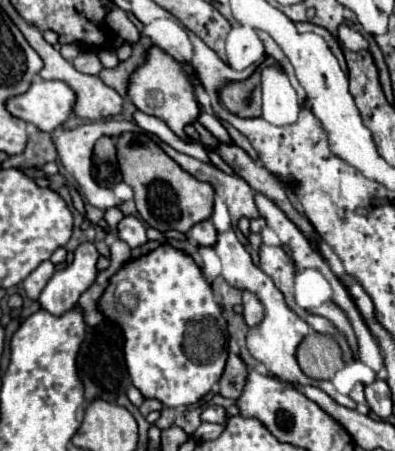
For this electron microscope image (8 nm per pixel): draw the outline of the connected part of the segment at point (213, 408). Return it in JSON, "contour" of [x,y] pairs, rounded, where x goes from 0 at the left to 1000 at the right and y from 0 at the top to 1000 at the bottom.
{"contour":[[[532,898],[506,916],[511,933],[532,933],[532,938],[567,938],[572,933],[572,911],[552,898]]]}

